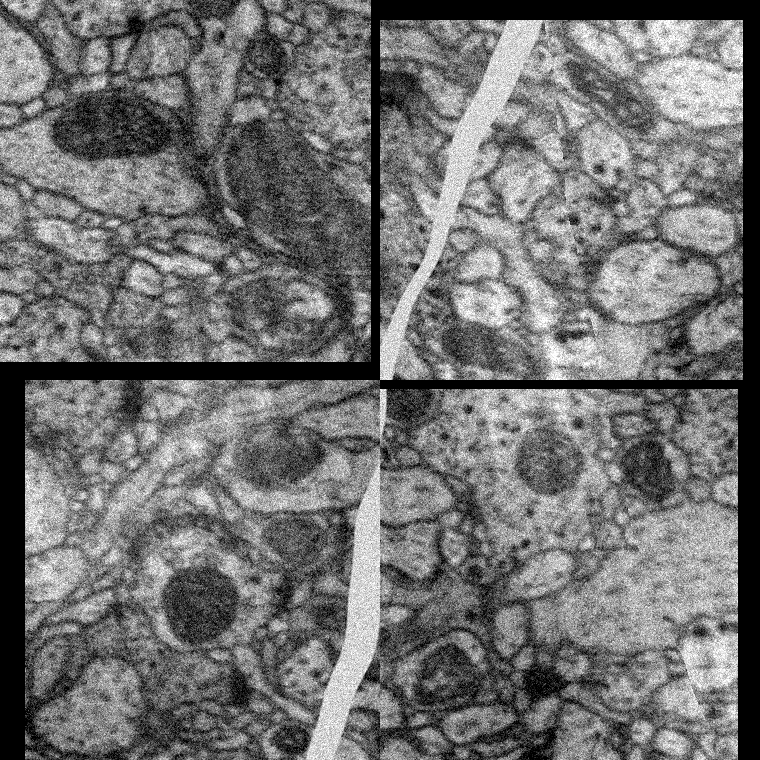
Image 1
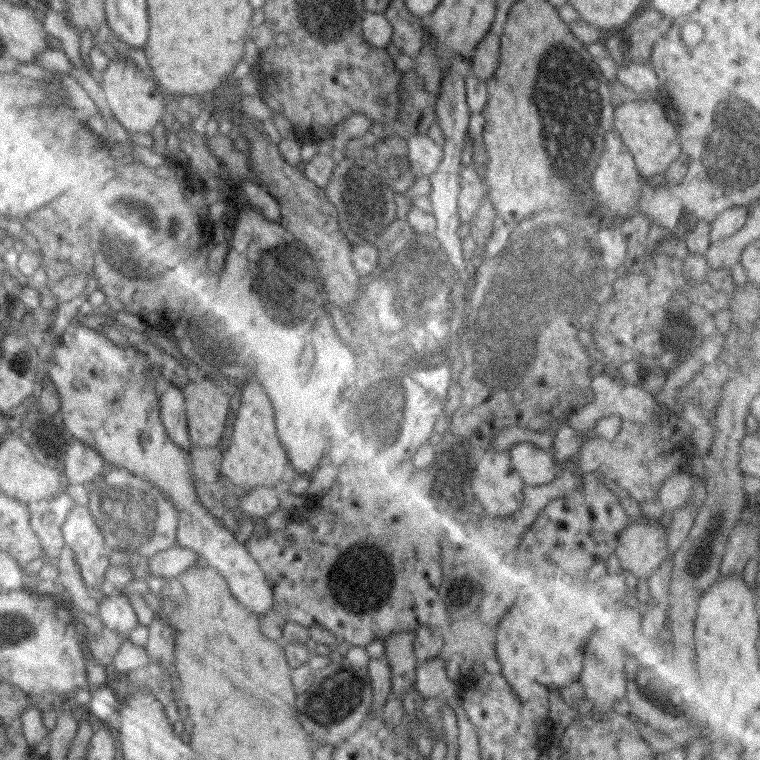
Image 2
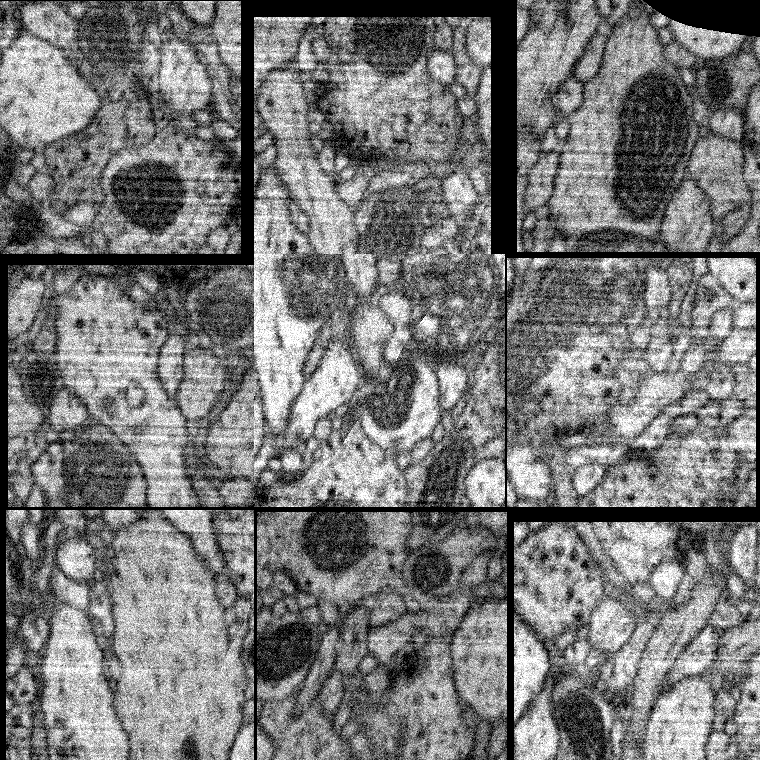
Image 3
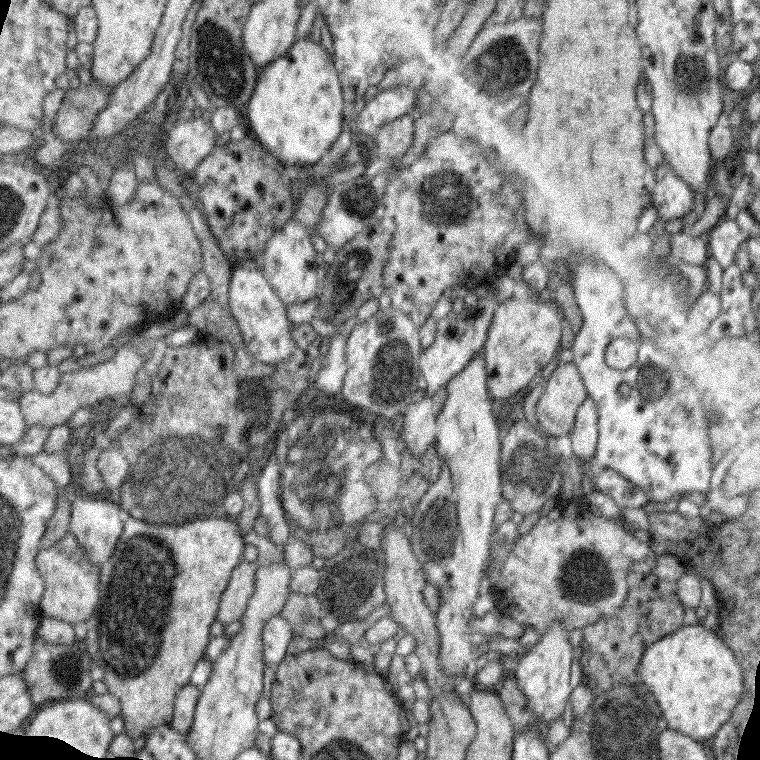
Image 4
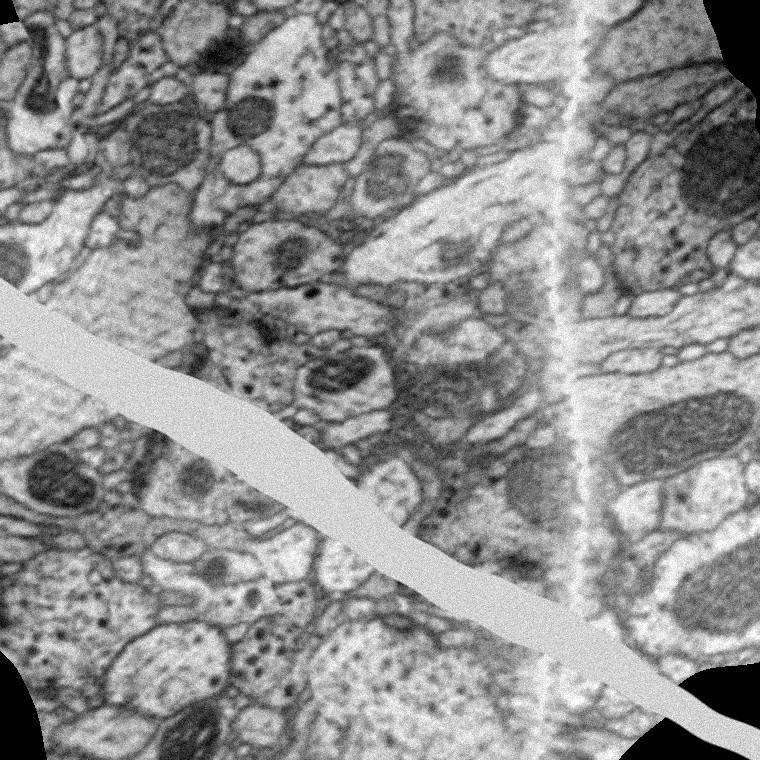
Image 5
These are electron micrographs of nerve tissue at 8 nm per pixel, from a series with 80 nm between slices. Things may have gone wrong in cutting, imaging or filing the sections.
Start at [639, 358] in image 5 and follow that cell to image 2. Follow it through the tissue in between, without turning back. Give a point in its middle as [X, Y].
[471, 192]

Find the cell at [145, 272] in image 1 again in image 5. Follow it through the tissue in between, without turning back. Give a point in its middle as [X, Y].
[659, 303]

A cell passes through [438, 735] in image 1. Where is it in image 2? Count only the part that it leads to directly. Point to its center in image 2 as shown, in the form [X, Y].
[47, 518]

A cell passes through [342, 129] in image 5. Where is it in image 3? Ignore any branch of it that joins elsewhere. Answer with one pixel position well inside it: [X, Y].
[171, 359]

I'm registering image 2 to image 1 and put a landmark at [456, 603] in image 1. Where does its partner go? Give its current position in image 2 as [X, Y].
[206, 507]

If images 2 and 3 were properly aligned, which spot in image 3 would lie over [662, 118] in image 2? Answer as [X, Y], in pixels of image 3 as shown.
[743, 159]

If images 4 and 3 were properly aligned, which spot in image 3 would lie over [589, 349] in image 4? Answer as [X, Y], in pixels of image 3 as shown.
[172, 434]

